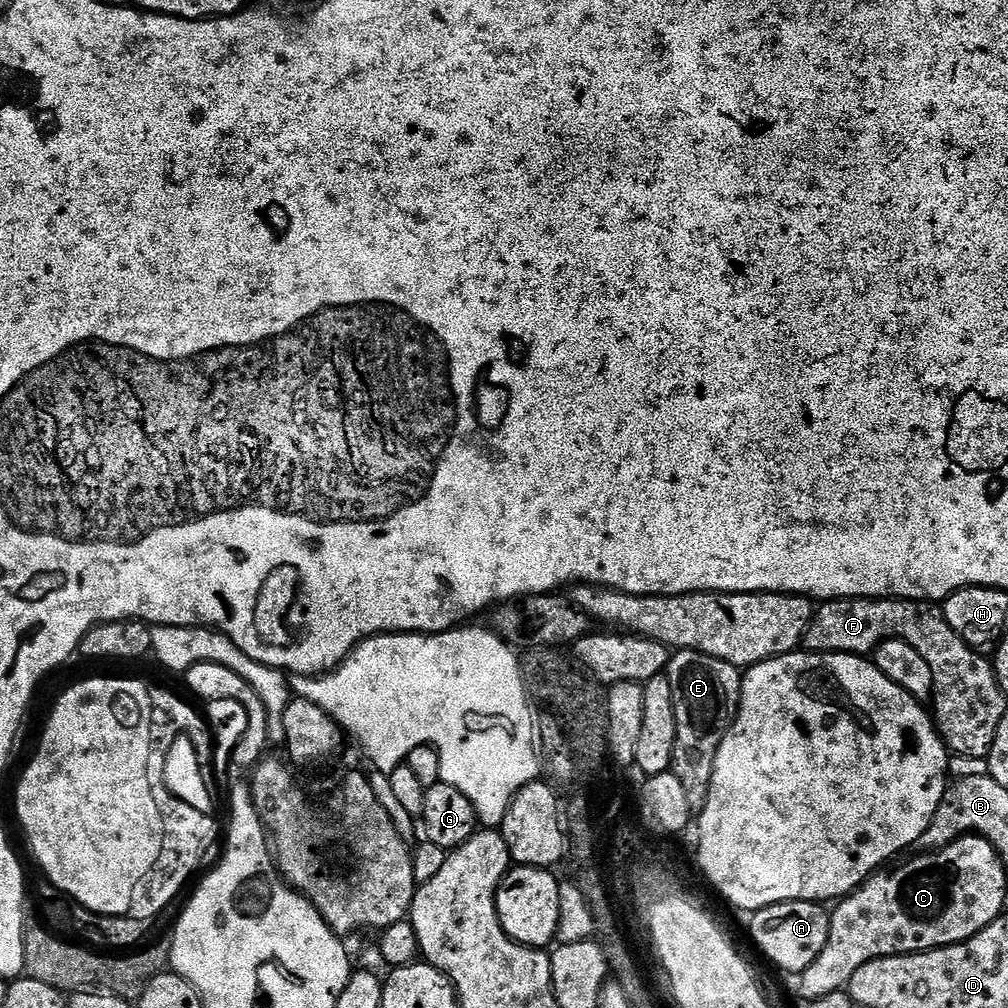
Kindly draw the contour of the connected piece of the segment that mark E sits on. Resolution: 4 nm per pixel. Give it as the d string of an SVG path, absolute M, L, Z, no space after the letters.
M680 650L668 661L666 680L672 689L674 714L676 715L676 741L674 742L674 754L672 755L670 770L686 789L686 798L690 802L690 806L693 810L699 810L704 807L704 803L708 800L708 791L714 774L714 762L718 750L722 746L730 726L736 720L736 715L740 713L742 672L735 664L726 662L722 658L714 658L710 654L702 654L701 652Z

